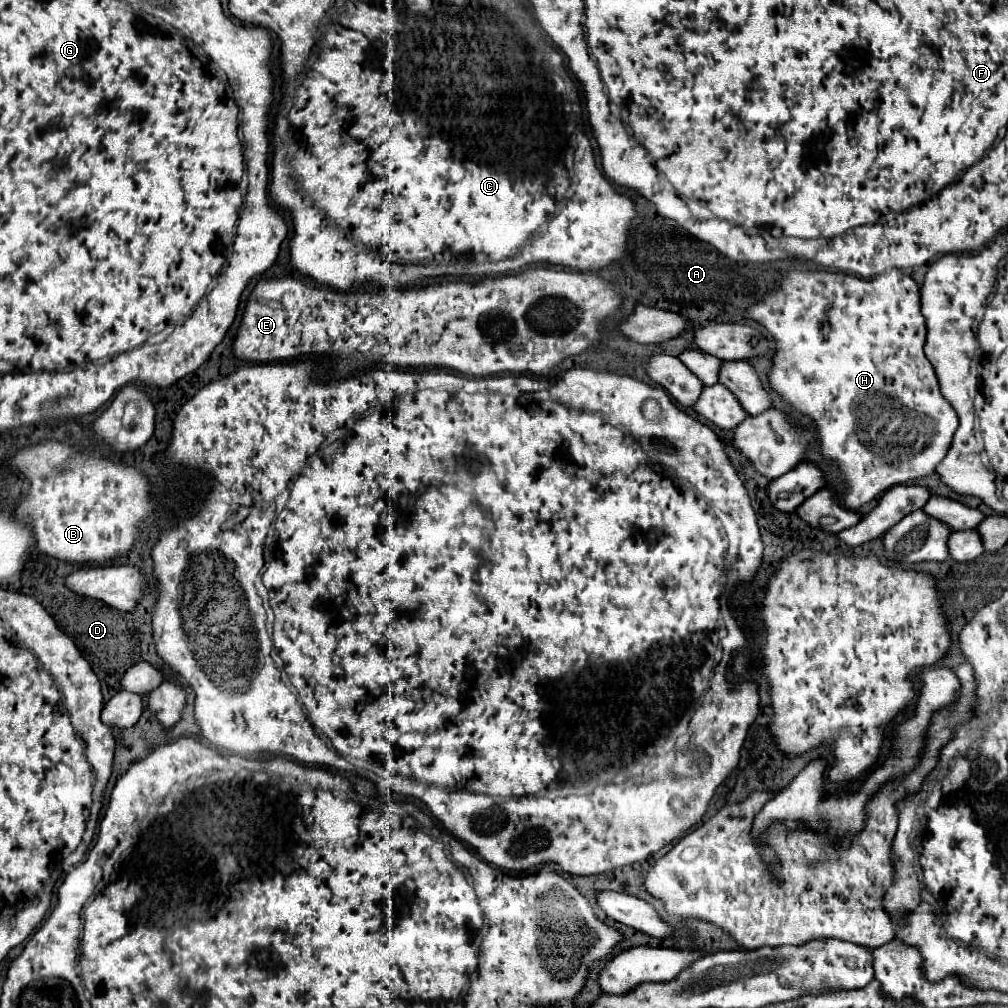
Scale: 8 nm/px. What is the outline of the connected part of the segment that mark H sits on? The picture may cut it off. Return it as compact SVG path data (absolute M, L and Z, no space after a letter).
M793 262L790 265L790 270L786 274L782 274L780 288L776 292L768 294L760 304L748 308L746 316L760 322L774 336L776 356L774 356L774 366L770 370L770 384L800 414L814 420L814 426L816 426L816 432L818 432L818 438L822 444L822 454L826 458L838 462L842 476L848 482L848 494L846 494L844 502L850 510L858 510L862 504L874 500L878 494L882 494L898 484L904 484L908 480L914 480L914 478L934 472L934 468L946 456L946 452L950 448L952 436L958 428L958 414L952 408L952 404L942 396L936 372L924 354L924 342L926 342L928 328L926 328L926 318L920 312L920 290L910 276L902 274L900 270L890 270L888 274L880 274L872 280L864 280L864 278L856 278L852 274L826 271L820 267L806 267L805 265L804 267L802 268L801 263Z

